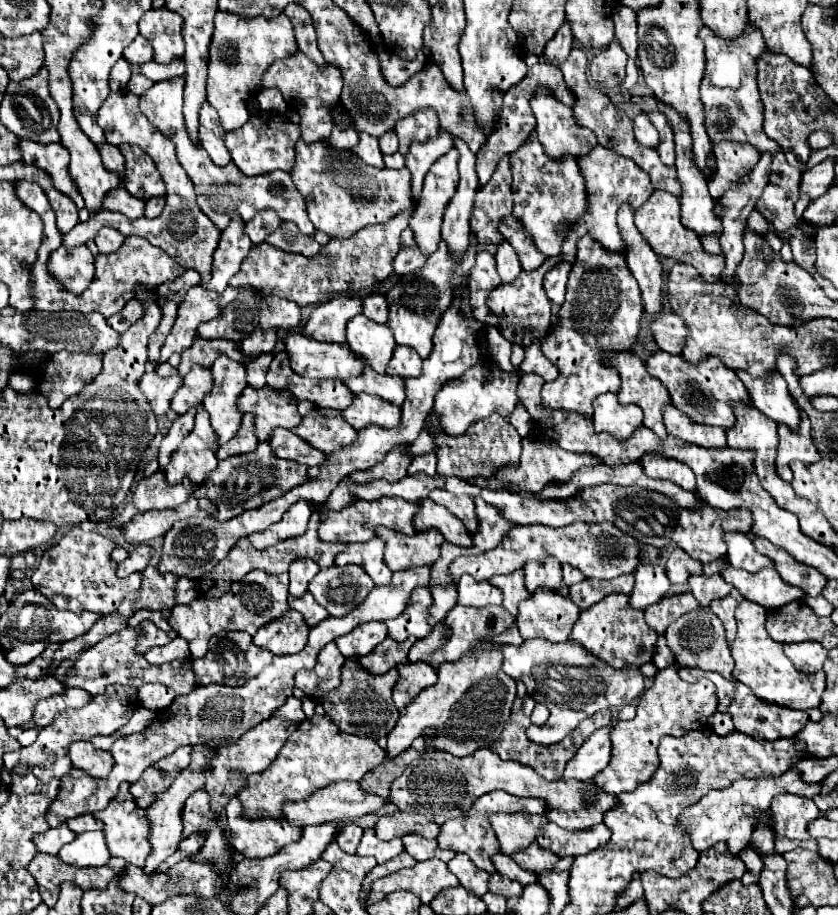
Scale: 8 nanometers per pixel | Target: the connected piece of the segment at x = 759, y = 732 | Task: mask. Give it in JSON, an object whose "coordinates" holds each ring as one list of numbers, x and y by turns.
{"coordinates":[[697,673,697,675,707,677,715,683,717,697,719,697,719,711,729,713,733,717,735,729,739,733,751,735,755,741,763,741,763,739,775,741,781,737,793,737,811,721,809,711,789,711,789,707,777,707,773,703,761,703,761,699,757,699,753,695,753,691,749,691,749,687,735,683,735,681,727,681,719,673]]}

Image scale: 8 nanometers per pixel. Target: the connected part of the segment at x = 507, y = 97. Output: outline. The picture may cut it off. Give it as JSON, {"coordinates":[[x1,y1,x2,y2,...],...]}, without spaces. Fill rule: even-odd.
{"coordinates":[[541,57,537,65,533,65,533,67,527,69,525,79,521,79,517,85,509,87,509,91,505,91,505,95,503,95,503,113,501,113,499,129,487,137,485,145,483,145,483,147,479,149,479,153,477,153,477,177,479,177,479,185,481,185,481,187,491,179,491,175,493,175,493,171,495,171,499,159,501,159,503,155,513,153,521,143,525,143,525,139,527,139,527,137,531,135,531,131,535,129,535,119,533,119,533,111,531,111,531,107,529,107,529,99,533,97,533,91,535,91,537,85,541,85,541,83,549,83,549,87,553,87,553,91,557,91,557,99,561,99,561,101,563,101,565,105,569,105,569,107,573,105,573,95,571,95,571,91,565,87,565,81,563,81,561,71,559,71,557,67,553,67,553,65,549,65,549,63]]}

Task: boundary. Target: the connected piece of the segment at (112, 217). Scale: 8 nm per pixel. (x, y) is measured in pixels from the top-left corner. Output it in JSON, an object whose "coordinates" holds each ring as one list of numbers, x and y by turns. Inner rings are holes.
{"coordinates":[[129,91,111,93,109,99,105,99,105,103,97,115,97,123,105,131,105,139,111,145,123,145,129,141,129,143,143,147,143,151,149,153,151,159,155,159,155,165,157,165,161,177,165,179,167,205,159,217,155,217,155,219,141,217,135,221,125,219,125,215,121,215,121,213,101,211,97,215,91,215,87,223,77,223,77,227,73,227,73,231,63,235,63,245,65,247,85,245,89,239,95,239,95,235,99,233,101,227,113,227,113,229,121,231,121,235,125,235,125,237,137,235,137,237,149,239,149,243,153,243,155,247,169,253,173,259,177,259,177,263,181,263,187,269,195,269,201,273,203,279,209,279,211,259,213,259,213,253,215,253,217,241,219,241,219,229,213,227,211,219,205,219,205,213,197,207,195,195,193,195,193,183,189,183,189,175,185,175,185,169,177,161,173,141,165,139,165,135,161,135,161,131,157,131,147,121,147,117,139,109,139,97]]}

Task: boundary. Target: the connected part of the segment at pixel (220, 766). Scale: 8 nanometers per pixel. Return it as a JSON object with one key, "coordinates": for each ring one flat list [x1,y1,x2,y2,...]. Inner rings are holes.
{"coordinates":[[289,697,285,701,285,705,275,711,273,719,267,719,265,723,259,723,257,727,253,727,237,743,219,747,217,755,213,757,211,771,205,771,205,779,207,779,205,791,211,795,211,807,215,811,223,811,221,807,225,805,225,801,235,797,237,791,241,791,241,787,245,787,247,775,261,773,277,757,277,753,281,751,281,747,285,745,289,735,293,735,293,731,299,727,299,723,303,719,305,719,305,713,301,707,297,707,297,697]]}

